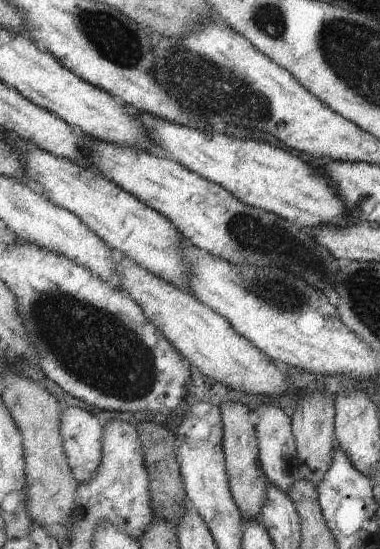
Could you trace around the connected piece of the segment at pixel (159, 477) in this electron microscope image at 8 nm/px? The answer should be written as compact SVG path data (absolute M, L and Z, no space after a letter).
M143 424L143 426L139 426L139 434L145 443L144 457L148 475L150 476L150 491L152 492L152 507L155 516L171 524L178 525L184 517L183 513L186 512L186 506L189 504L188 492L178 454L179 438L177 438L177 435L169 432L167 428L157 426L157 424Z

